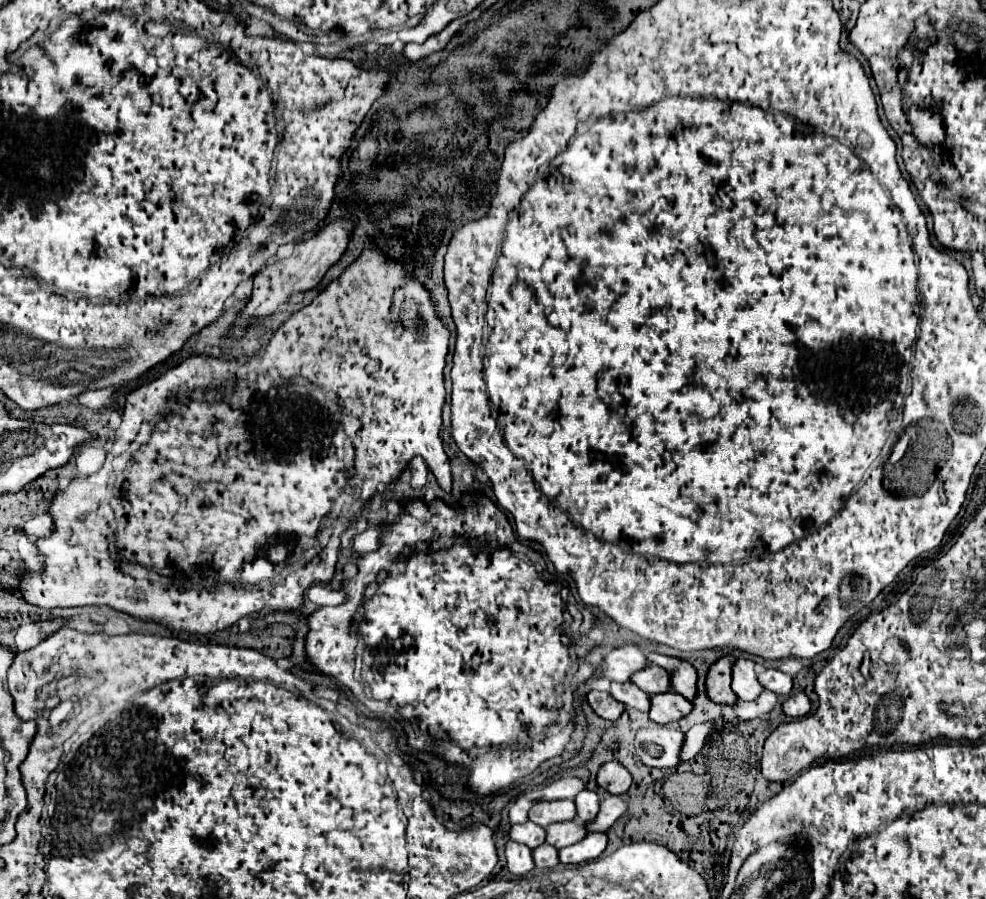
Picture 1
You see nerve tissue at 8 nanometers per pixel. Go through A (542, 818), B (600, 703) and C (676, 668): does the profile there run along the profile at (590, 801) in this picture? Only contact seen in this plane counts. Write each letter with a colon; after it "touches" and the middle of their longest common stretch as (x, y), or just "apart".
A: touches (576, 808)
B: apart
C: apart

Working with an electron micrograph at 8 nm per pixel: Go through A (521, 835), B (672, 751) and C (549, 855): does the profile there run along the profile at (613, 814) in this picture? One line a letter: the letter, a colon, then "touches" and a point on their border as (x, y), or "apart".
A: apart
B: apart
C: apart

